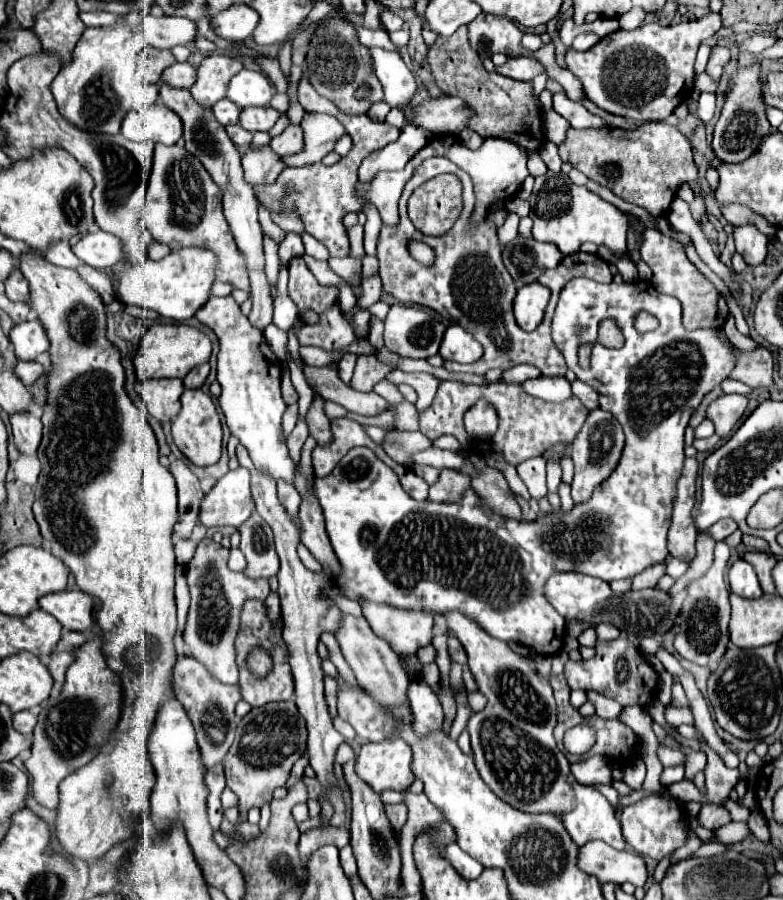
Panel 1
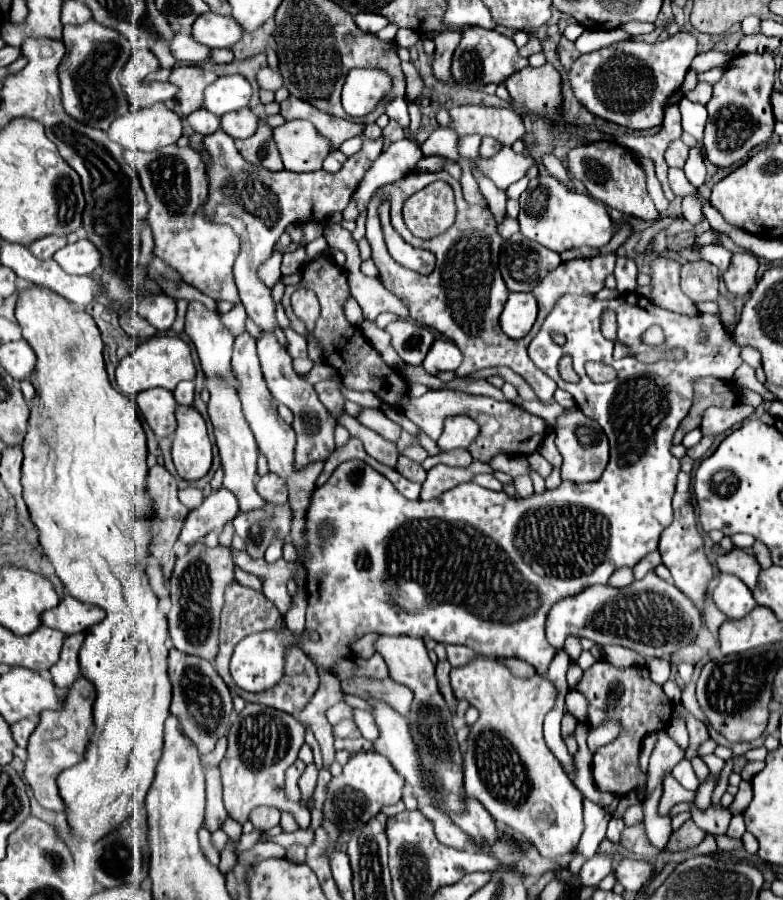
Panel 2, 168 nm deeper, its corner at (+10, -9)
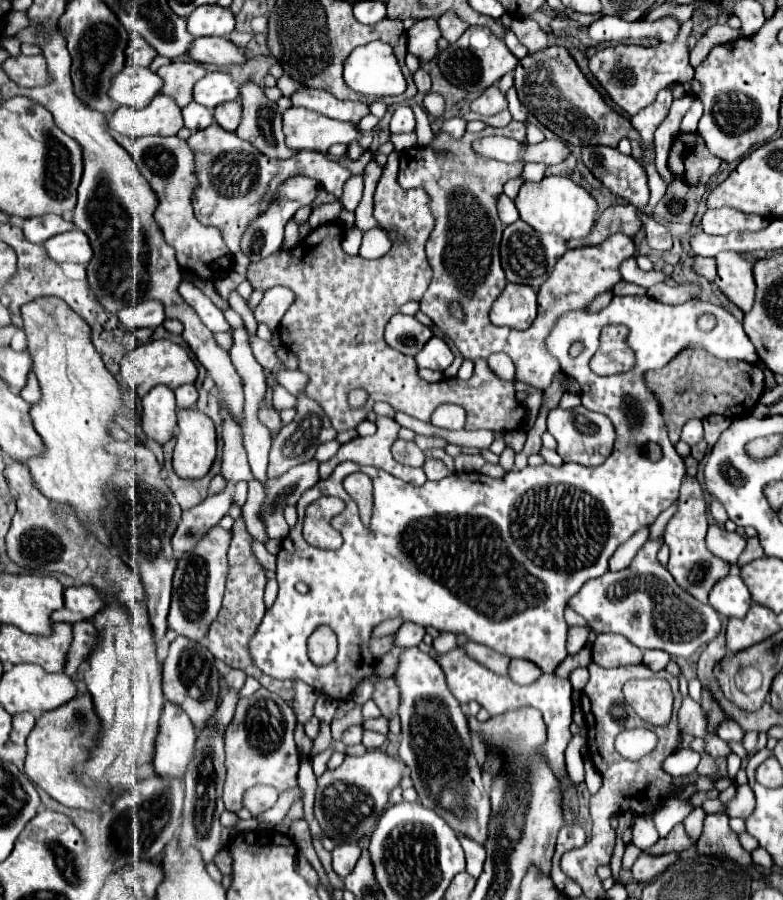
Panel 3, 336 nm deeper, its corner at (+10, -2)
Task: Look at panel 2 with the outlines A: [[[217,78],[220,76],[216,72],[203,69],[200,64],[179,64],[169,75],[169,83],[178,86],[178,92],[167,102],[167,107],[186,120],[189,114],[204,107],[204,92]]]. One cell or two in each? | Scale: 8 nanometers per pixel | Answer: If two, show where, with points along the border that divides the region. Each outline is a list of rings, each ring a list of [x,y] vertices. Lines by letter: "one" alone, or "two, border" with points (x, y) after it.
A: one

